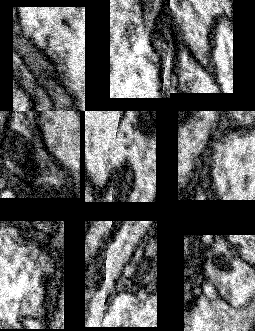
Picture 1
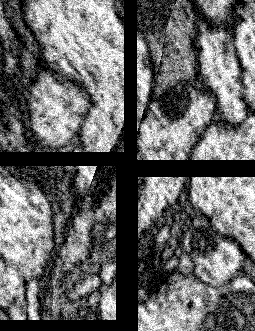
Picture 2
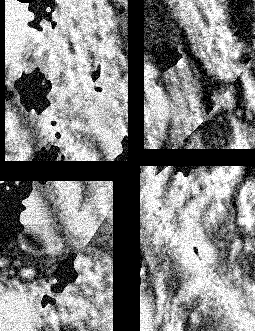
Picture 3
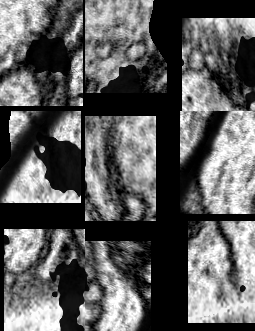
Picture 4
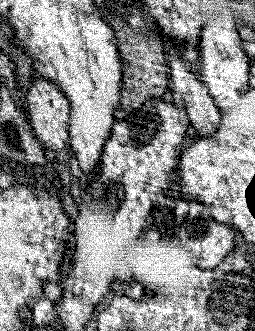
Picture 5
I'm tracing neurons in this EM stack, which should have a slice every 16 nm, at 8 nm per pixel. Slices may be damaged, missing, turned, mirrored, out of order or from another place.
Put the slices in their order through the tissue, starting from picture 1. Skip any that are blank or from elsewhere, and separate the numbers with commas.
1, 5, 3, 4, 2

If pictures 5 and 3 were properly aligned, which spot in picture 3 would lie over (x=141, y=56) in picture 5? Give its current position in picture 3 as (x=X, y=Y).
(x=185, y=95)

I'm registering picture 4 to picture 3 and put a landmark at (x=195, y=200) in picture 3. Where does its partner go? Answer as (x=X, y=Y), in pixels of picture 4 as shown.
(x=203, y=274)

